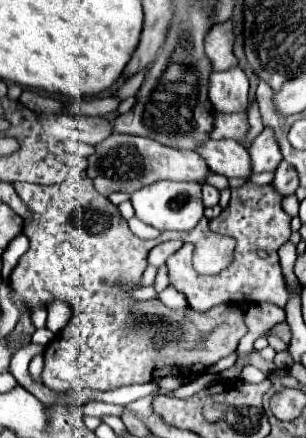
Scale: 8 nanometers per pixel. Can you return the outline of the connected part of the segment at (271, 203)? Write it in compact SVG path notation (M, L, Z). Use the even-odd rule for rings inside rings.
M246 182L240 188L232 190L232 200L226 210L214 220L210 220L210 230L216 234L226 234L236 238L234 262L216 276L204 276L194 272L192 268L192 250L194 244L184 244L176 254L168 258L170 270L170 284L182 290L188 298L188 304L198 310L206 312L216 304L254 304L254 302L270 302L280 308L286 308L290 298L290 290L280 270L278 262L278 248L290 238L290 216L282 210L282 194L274 190L274 184L258 186L254 182ZM264 250L268 256L262 258L258 252Z

